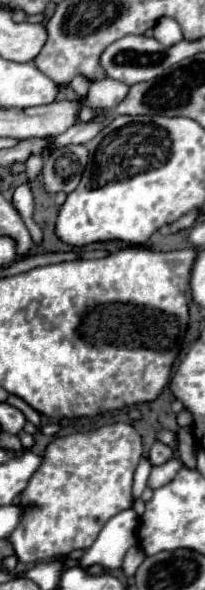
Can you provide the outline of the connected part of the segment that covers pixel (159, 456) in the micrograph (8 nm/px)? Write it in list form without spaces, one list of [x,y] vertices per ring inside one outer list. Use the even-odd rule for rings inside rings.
[[[155,442],[149,450],[149,460],[153,466],[159,466],[159,464],[165,464],[173,458],[173,448],[163,444],[163,442]]]

